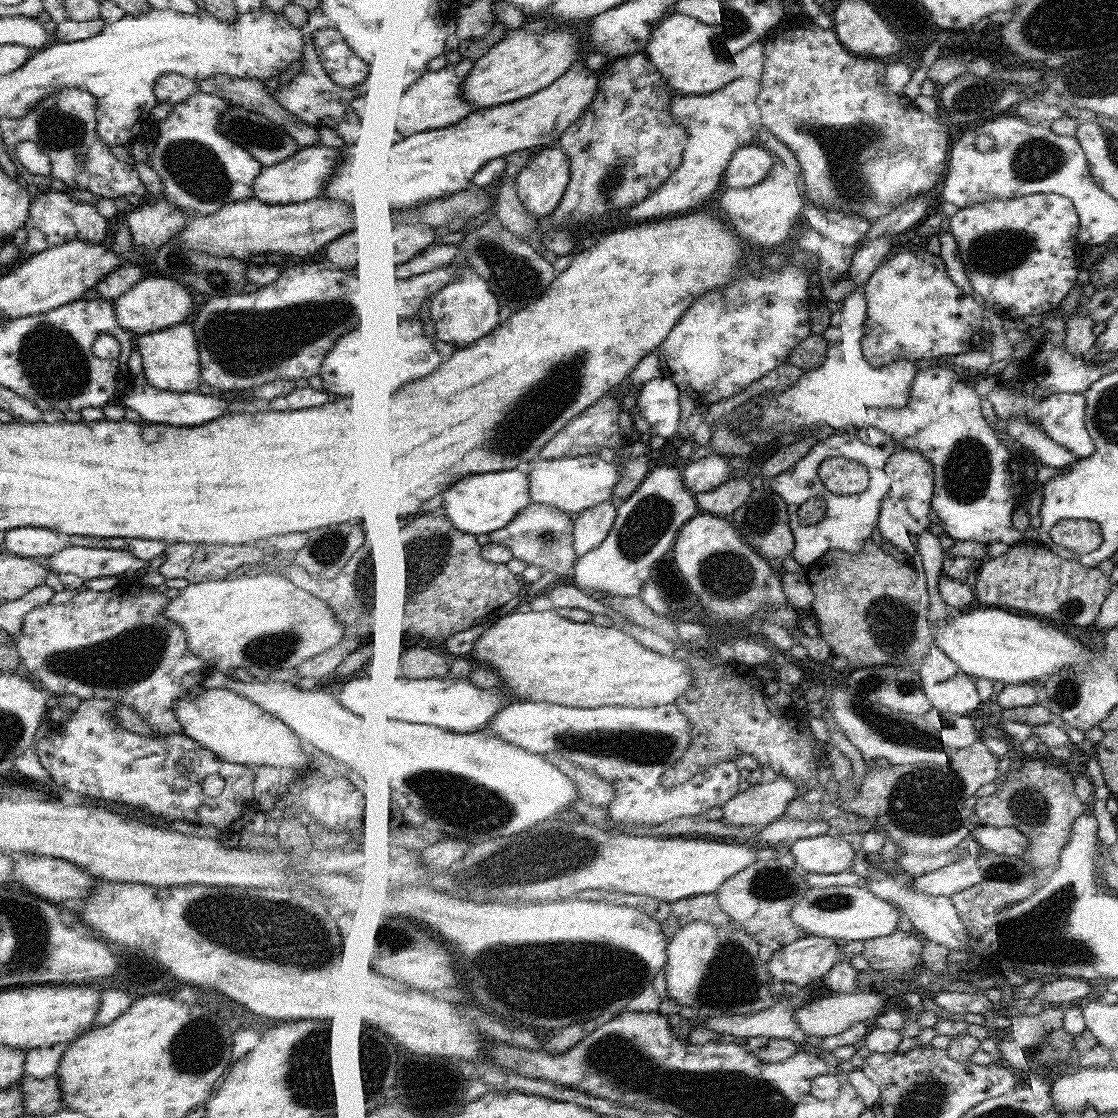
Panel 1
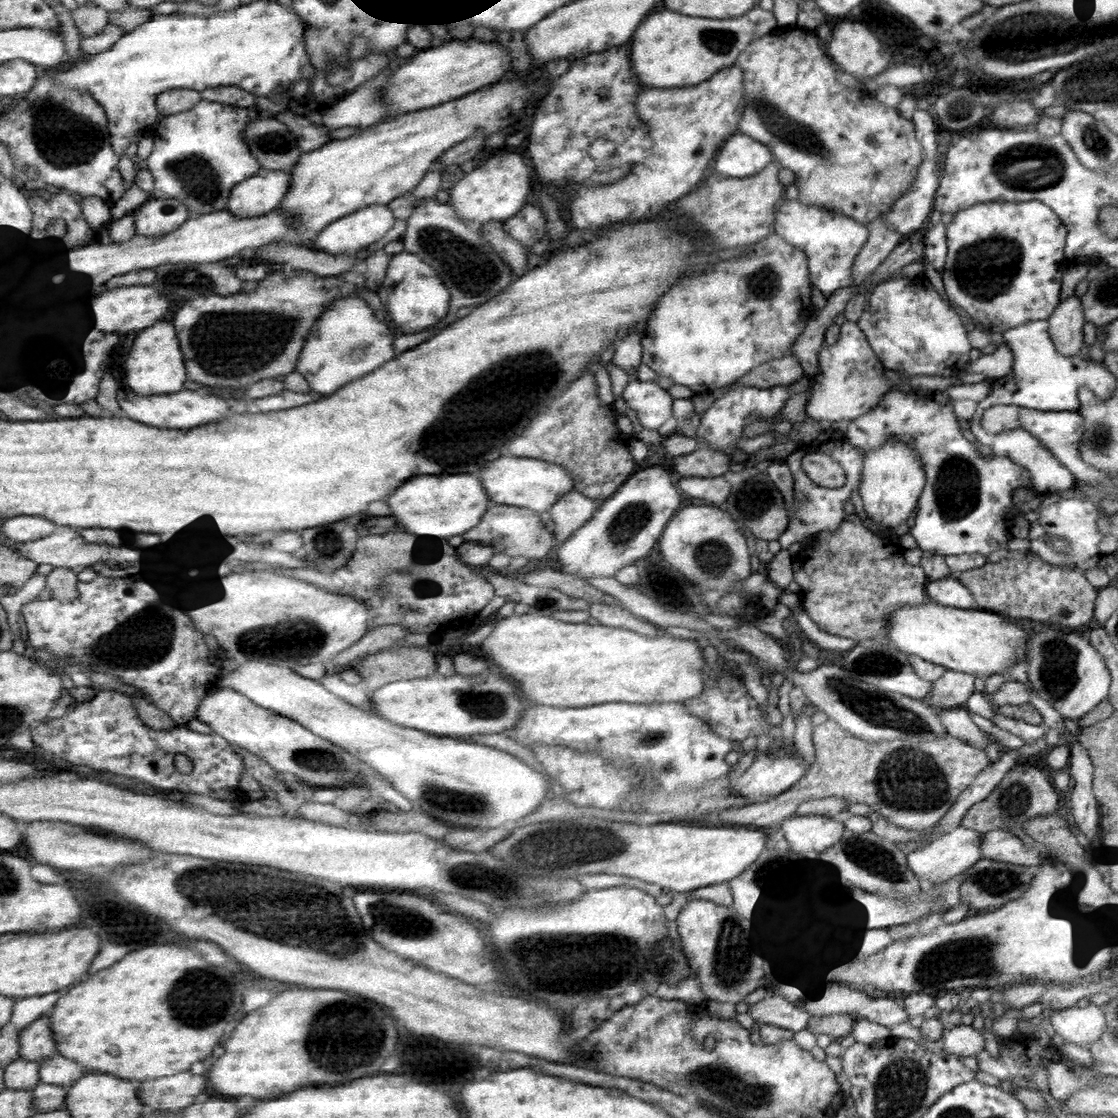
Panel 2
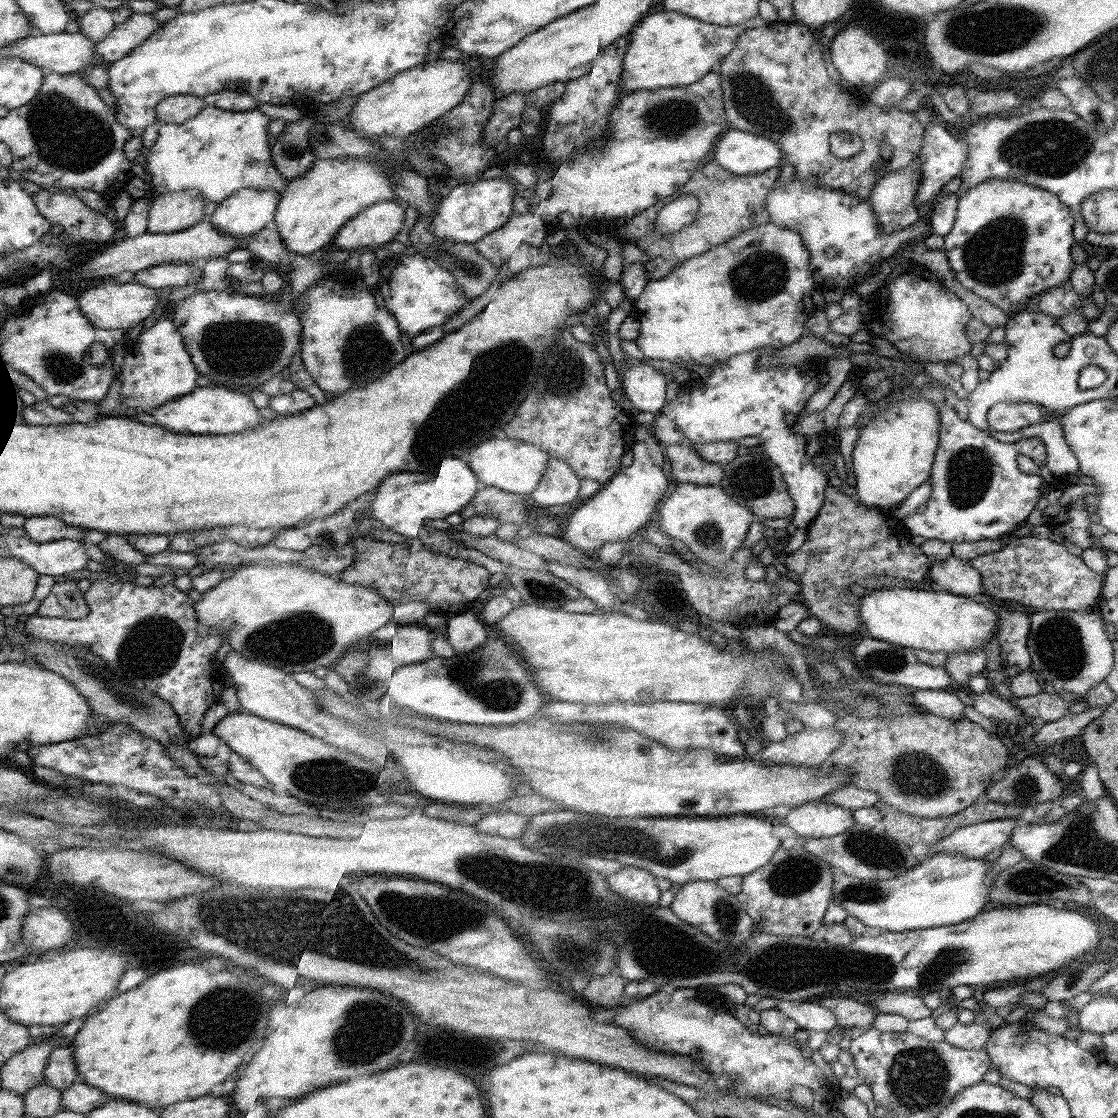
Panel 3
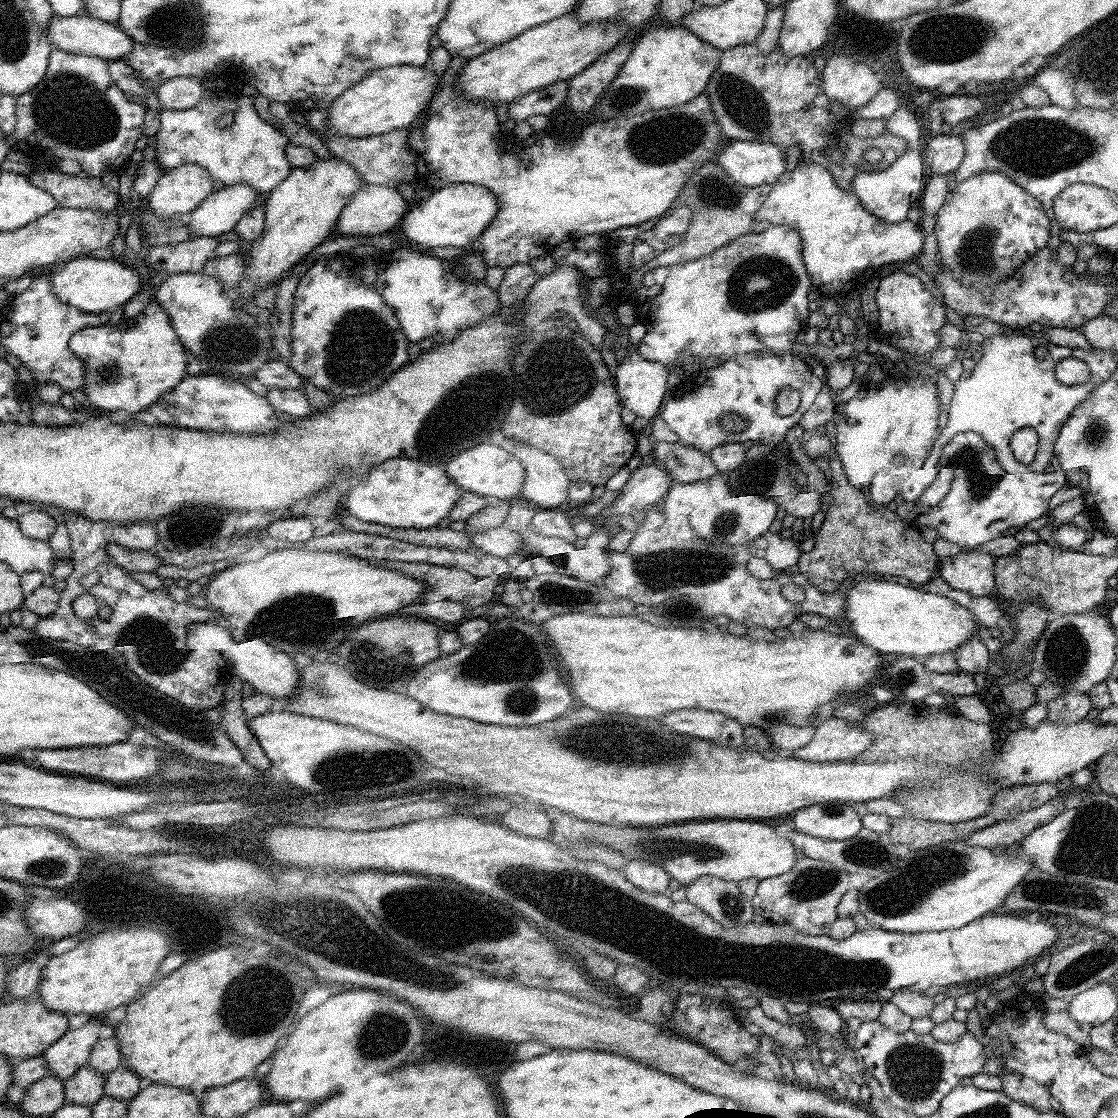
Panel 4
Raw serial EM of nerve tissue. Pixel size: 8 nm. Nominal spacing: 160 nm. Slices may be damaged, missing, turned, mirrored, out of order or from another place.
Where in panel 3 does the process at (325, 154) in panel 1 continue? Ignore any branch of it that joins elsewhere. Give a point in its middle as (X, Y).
(249, 211)

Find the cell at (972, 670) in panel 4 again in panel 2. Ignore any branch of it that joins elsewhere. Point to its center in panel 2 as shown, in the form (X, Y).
(953, 691)

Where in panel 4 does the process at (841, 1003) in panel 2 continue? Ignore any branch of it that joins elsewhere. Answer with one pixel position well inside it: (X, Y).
(915, 1005)

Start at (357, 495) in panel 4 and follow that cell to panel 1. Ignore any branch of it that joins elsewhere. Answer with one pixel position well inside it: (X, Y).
(486, 503)

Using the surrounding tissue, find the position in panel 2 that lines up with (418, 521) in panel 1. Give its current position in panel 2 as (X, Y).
(382, 527)

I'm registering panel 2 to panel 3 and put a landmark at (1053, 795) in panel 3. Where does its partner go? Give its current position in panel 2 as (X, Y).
(1046, 800)

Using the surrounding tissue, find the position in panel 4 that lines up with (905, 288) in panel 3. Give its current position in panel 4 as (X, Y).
(893, 292)

